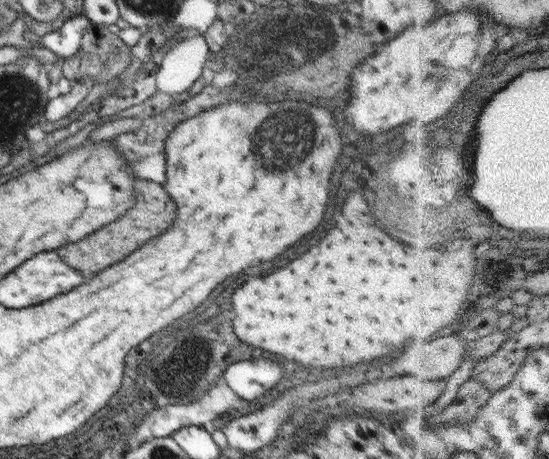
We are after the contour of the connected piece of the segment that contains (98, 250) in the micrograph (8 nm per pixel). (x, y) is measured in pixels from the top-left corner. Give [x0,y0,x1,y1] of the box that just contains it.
[56,180,174,271]

